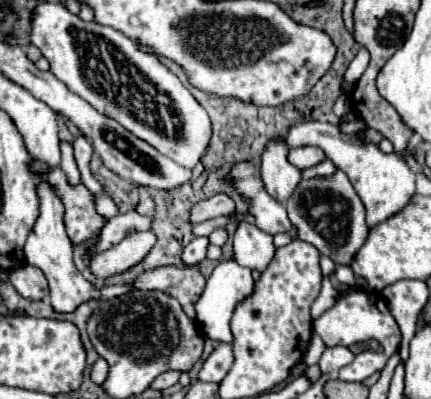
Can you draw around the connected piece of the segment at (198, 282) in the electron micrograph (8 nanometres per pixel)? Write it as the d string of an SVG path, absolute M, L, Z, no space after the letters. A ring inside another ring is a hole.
M162 266L148 270L140 274L134 280L134 286L138 290L162 290L178 298L184 312L194 320L194 304L200 298L204 290L206 278L200 274L200 270L194 268L178 268L178 266Z

